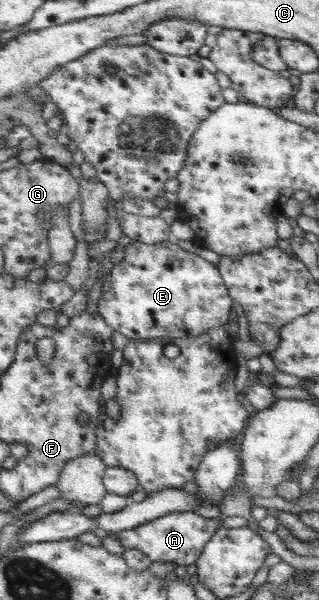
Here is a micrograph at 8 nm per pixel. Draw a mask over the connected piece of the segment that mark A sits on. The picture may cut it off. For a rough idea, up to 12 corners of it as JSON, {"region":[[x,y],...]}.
{"region":[[194,511],[118,533],[126,549],[179,569],[224,525]]}

